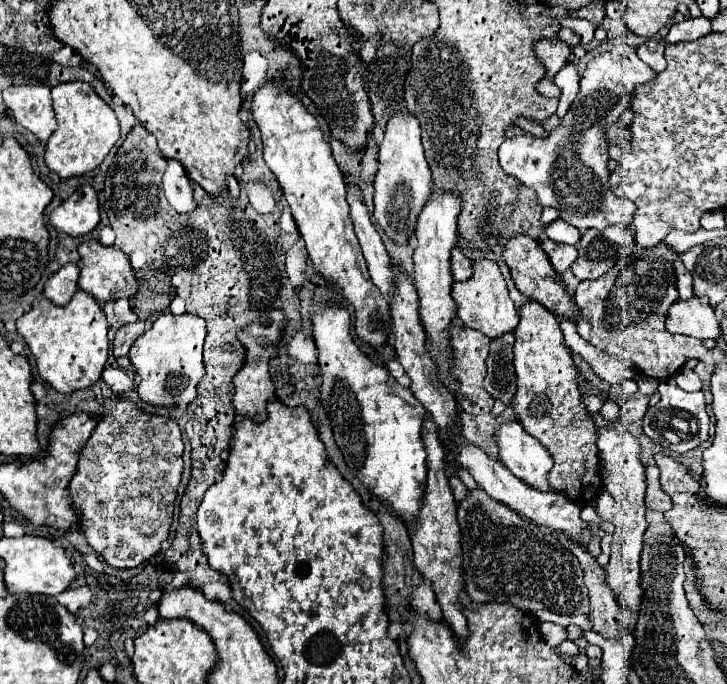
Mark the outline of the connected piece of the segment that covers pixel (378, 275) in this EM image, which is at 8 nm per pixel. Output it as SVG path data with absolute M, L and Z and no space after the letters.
M348 185L348 205L352 209L352 221L354 229L362 247L362 255L368 263L368 273L372 283L384 293L392 295L394 291L394 273L392 273L392 261L384 249L384 243L374 229L368 209L362 201L362 191L354 185Z

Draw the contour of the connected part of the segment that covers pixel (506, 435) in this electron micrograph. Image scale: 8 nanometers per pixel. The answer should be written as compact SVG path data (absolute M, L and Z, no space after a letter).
M504 423L496 429L496 443L500 447L500 461L538 491L554 491L548 483L548 473L554 465L552 455L538 439L528 435L520 423Z

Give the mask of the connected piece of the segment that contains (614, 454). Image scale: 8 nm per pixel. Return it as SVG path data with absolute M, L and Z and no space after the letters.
M620 419L616 425L610 425L608 429L598 433L598 449L600 457L606 461L608 477L604 481L604 489L616 499L618 503L618 513L614 517L614 541L612 541L612 553L610 553L610 563L606 565L606 583L614 591L616 601L620 607L632 615L638 615L640 603L642 603L642 587L640 587L640 553L642 553L642 537L646 531L646 507L644 507L644 465L638 457L640 453L640 443L634 435L626 431L628 419Z

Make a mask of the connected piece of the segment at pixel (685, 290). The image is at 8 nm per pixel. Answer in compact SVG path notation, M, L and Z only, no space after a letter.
M681 254L678 255L678 259L674 261L674 270L676 273L676 279L678 279L678 293L680 293L680 299L690 299L694 297L694 289L692 289L692 275L684 267L681 260Z

